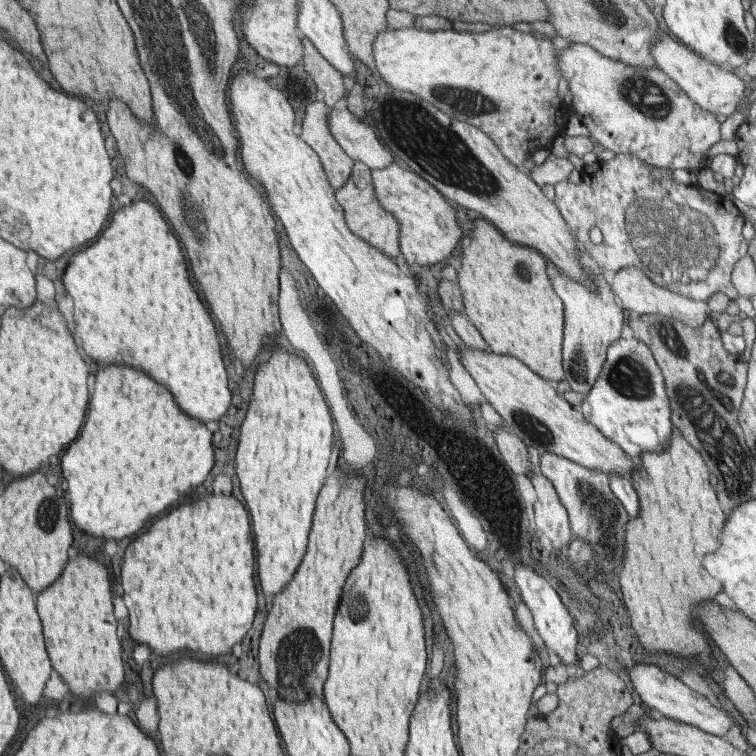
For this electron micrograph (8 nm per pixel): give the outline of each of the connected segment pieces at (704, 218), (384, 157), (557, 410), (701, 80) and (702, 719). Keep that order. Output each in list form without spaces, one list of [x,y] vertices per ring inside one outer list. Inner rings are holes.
[[[618,153],[616,158],[608,160],[606,164],[598,161],[590,165],[584,165],[580,173],[581,181],[579,184],[566,180],[555,185],[554,202],[556,206],[558,206],[559,212],[562,214],[564,221],[575,235],[577,241],[580,245],[584,246],[585,250],[590,253],[590,256],[592,256],[602,268],[616,273],[628,267],[640,268],[654,284],[660,285],[661,288],[670,289],[670,292],[687,296],[690,300],[706,301],[708,297],[714,296],[715,292],[726,294],[726,296],[731,299],[731,302],[732,299],[738,298],[739,294],[731,283],[731,273],[738,260],[747,256],[749,241],[748,238],[743,236],[743,227],[746,219],[742,211],[739,211],[733,202],[729,200],[728,197],[726,198],[726,195],[718,195],[711,191],[705,191],[702,187],[697,185],[687,186],[686,184],[678,183],[672,178],[672,170],[670,168],[654,168],[654,166],[648,166],[648,164],[643,163],[642,160],[635,155],[626,156],[626,153]],[[593,227],[596,227],[596,229],[602,233],[601,244],[593,244],[589,238],[589,230]]]
[[[331,108],[328,127],[336,142],[352,160],[363,162],[372,170],[398,163],[390,149],[381,142],[371,123],[360,120],[348,109]]]
[[[459,348],[460,362],[474,378],[482,394],[501,415],[506,428],[518,436],[524,444],[536,448],[540,453],[553,452],[565,459],[589,468],[600,470],[609,476],[632,476],[639,462],[630,460],[626,453],[610,439],[606,439],[598,427],[588,422],[578,407],[563,398],[555,384],[529,367],[525,362],[509,355],[496,355],[490,350],[474,351]]]
[[[660,30],[660,40],[650,46],[650,51],[656,66],[703,109],[715,115],[724,114],[728,117],[742,104],[748,79],[741,72],[732,73],[732,70],[727,67],[703,59],[682,43],[674,41],[663,30]]]
[[[636,663],[630,668],[625,667],[623,676],[637,700],[643,701],[646,709],[656,709],[666,719],[694,726],[703,732],[722,738],[725,738],[732,728],[740,728],[738,722],[724,708],[714,706],[706,696],[688,688],[678,677],[661,671],[658,666]]]

